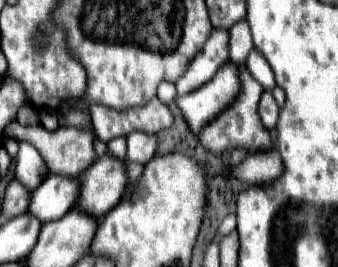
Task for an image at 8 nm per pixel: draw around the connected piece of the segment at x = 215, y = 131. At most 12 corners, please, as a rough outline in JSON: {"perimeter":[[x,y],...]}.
{"perimeter":[[244,69],[244,91],[198,135],[214,155],[272,149],[258,117],[262,85]]}

